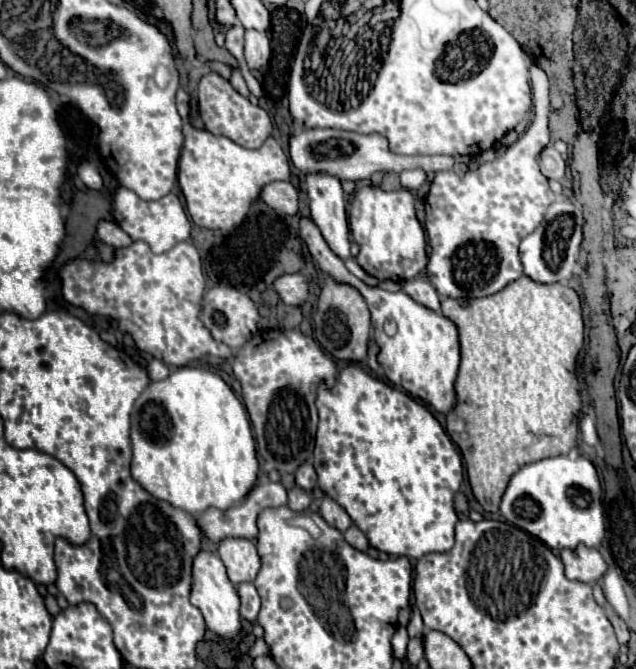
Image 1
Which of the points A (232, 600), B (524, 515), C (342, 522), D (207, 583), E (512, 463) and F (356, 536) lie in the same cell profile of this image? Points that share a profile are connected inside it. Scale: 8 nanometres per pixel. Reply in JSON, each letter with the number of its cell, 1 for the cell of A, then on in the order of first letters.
{"A":1,"B":2,"C":3,"D":1,"E":4,"F":5}

